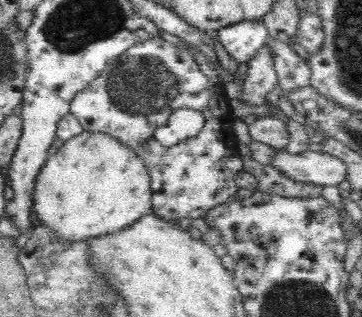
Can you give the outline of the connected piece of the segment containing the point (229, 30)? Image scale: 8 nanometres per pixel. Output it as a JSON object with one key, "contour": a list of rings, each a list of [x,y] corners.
{"contour":[[[262,18],[236,21],[220,28],[218,35],[223,46],[235,59],[245,62],[269,39]]]}

